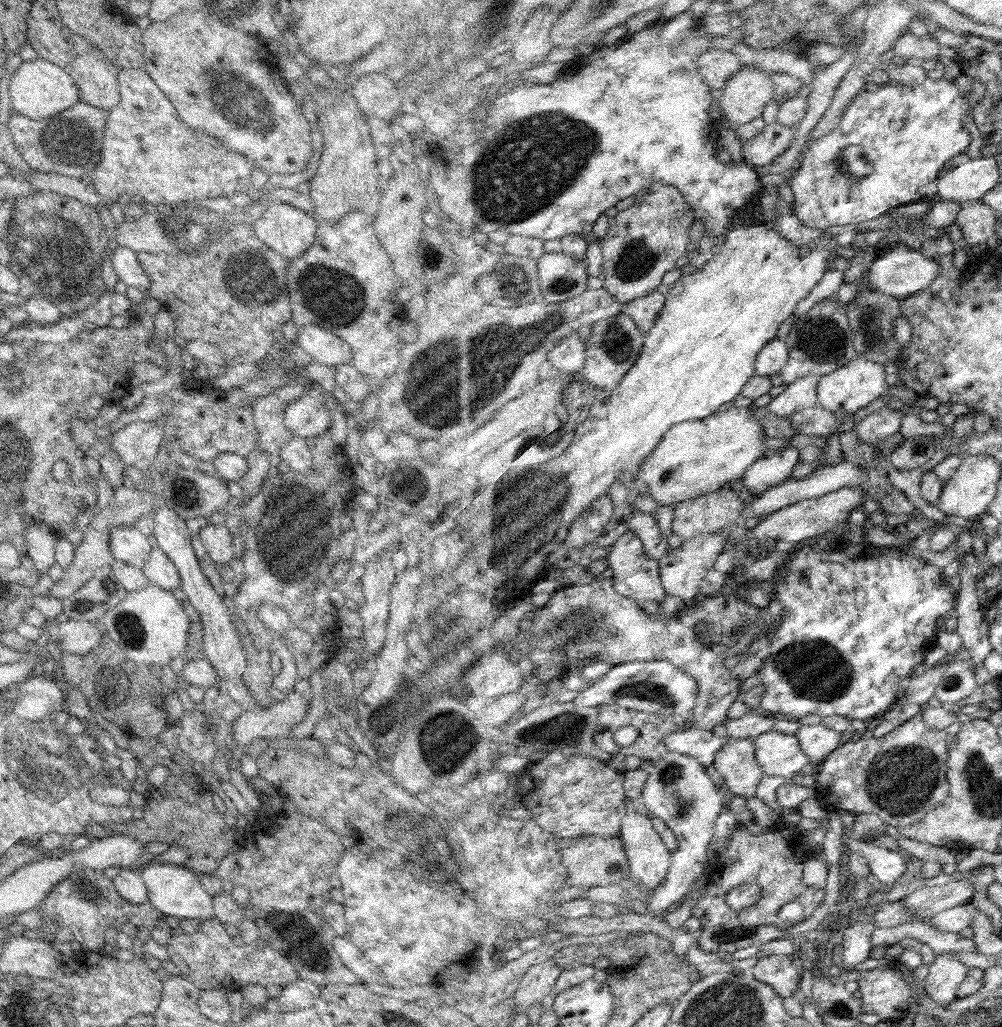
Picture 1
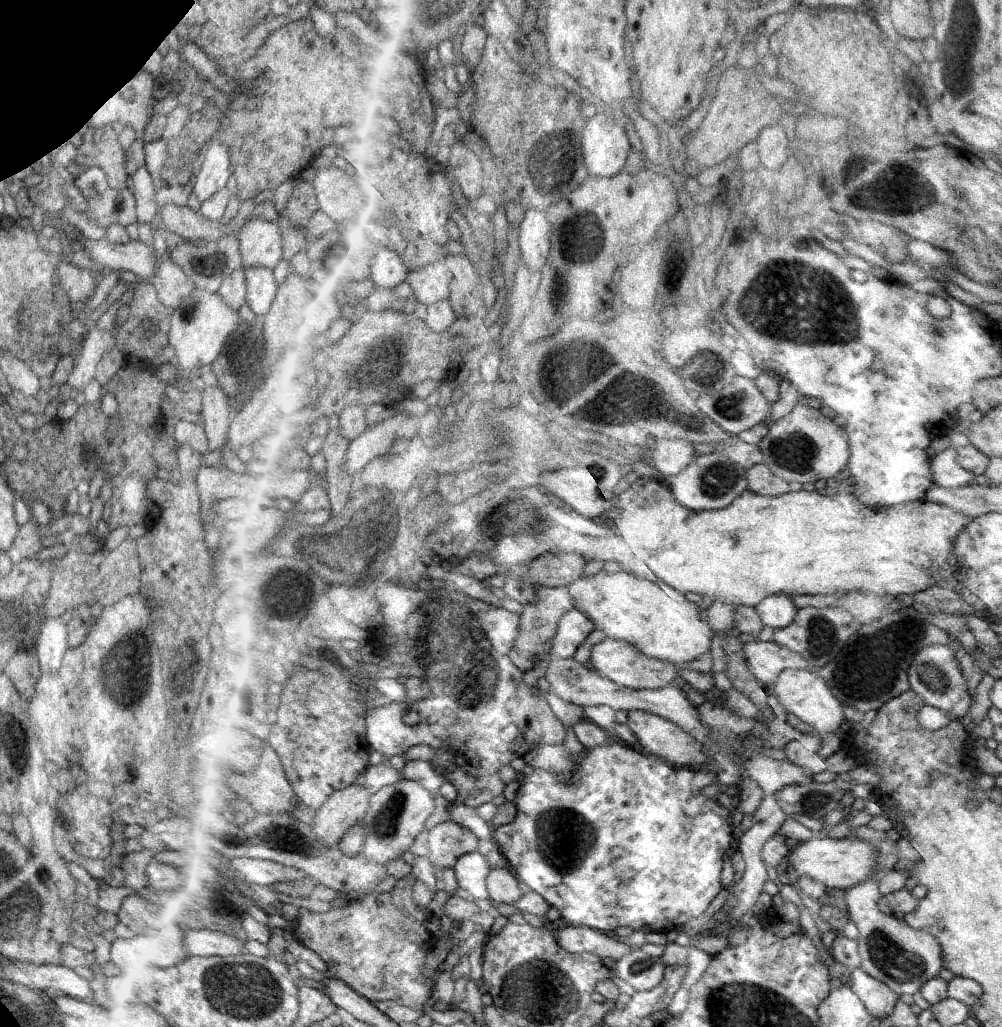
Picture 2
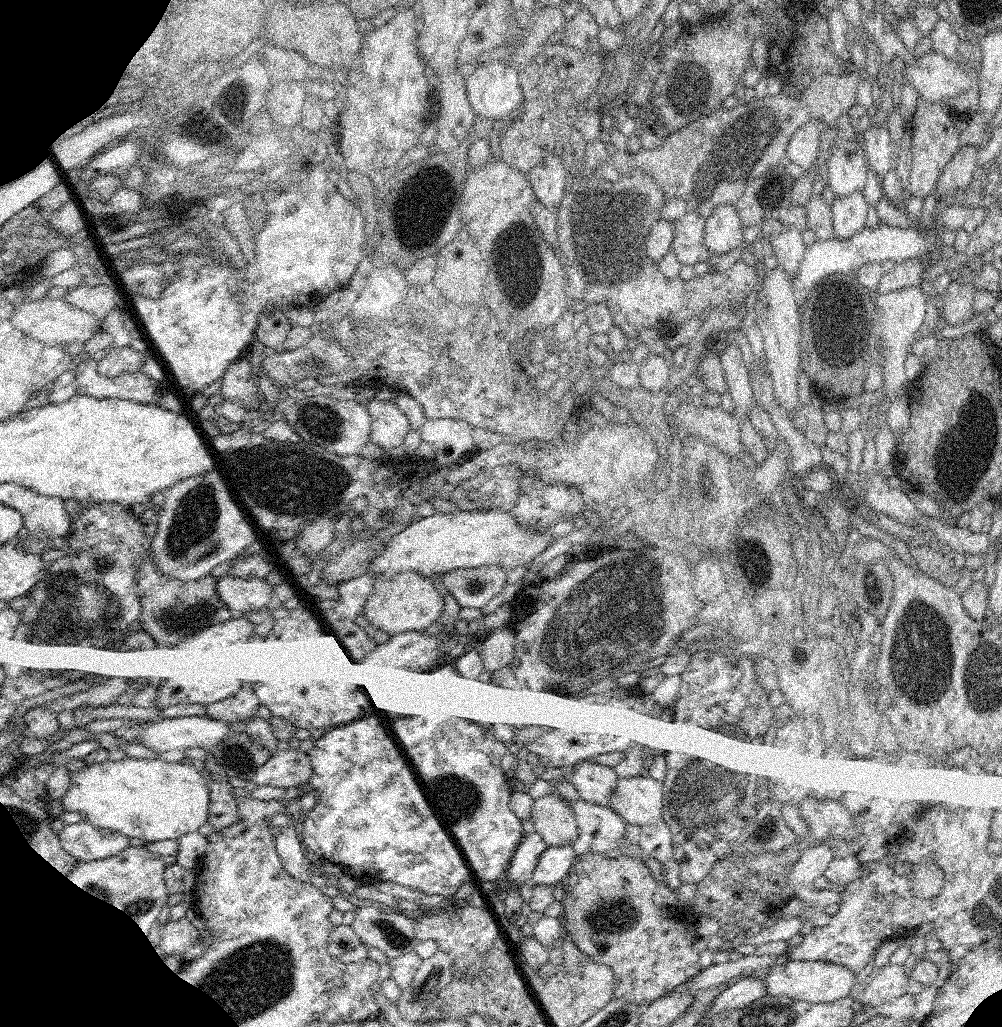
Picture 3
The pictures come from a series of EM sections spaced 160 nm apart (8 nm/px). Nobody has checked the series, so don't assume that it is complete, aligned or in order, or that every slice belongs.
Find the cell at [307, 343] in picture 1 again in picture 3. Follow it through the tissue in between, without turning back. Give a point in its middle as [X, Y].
[549, 179]

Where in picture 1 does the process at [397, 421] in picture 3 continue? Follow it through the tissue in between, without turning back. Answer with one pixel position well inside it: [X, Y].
[569, 356]

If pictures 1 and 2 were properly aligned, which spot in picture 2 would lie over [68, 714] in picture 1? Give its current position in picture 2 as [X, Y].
[94, 316]

